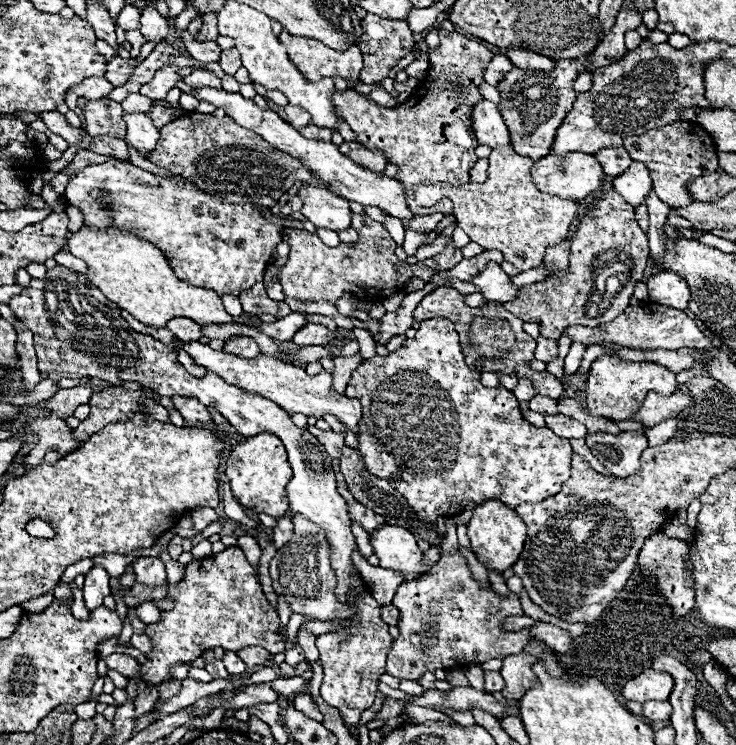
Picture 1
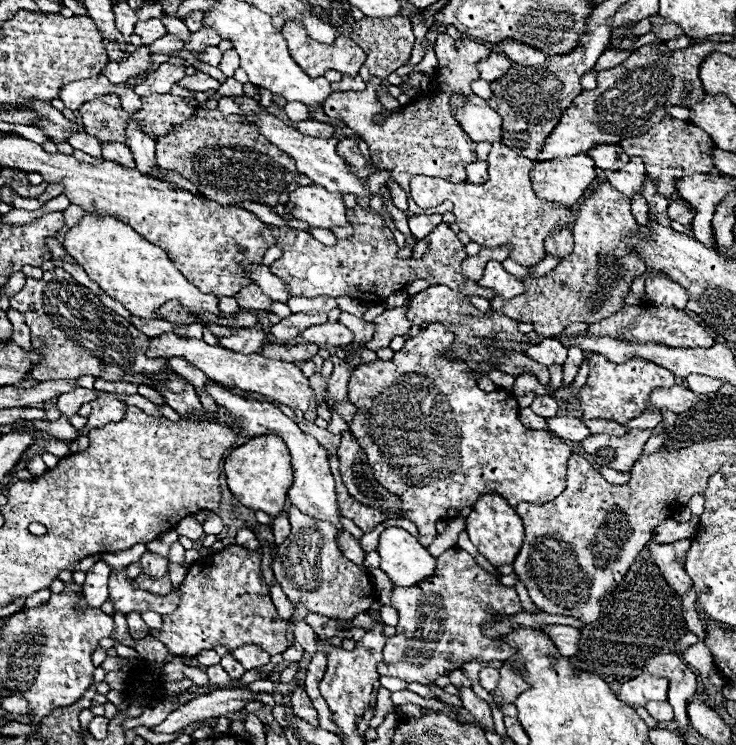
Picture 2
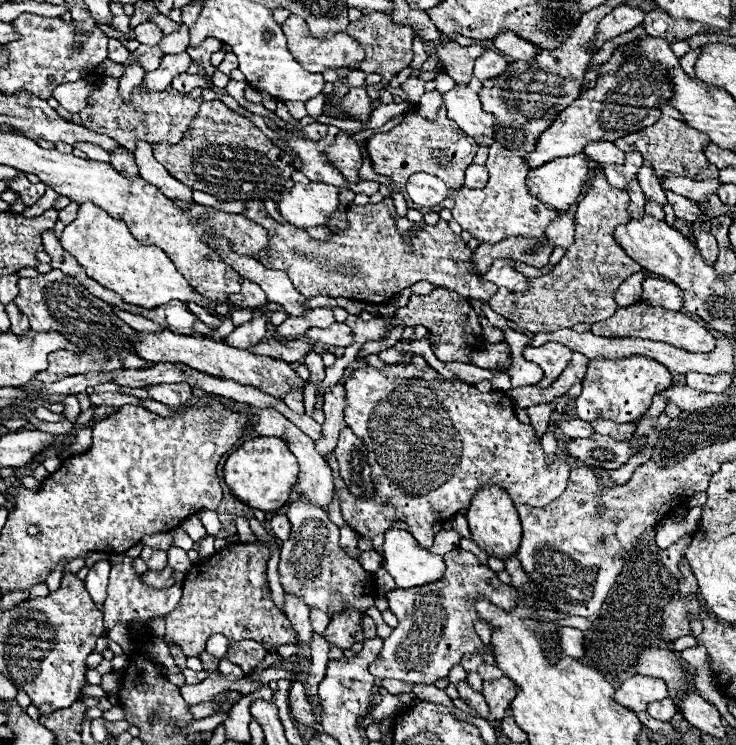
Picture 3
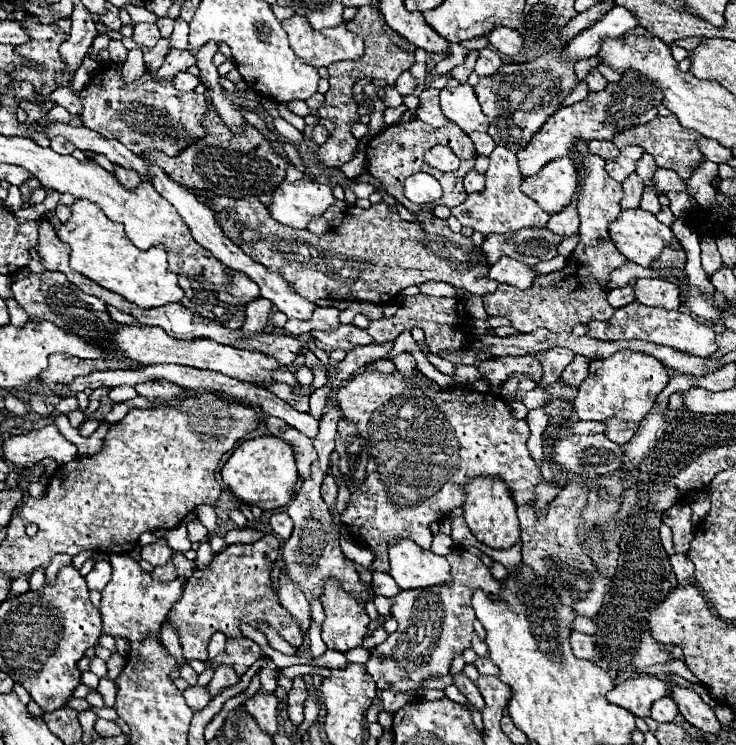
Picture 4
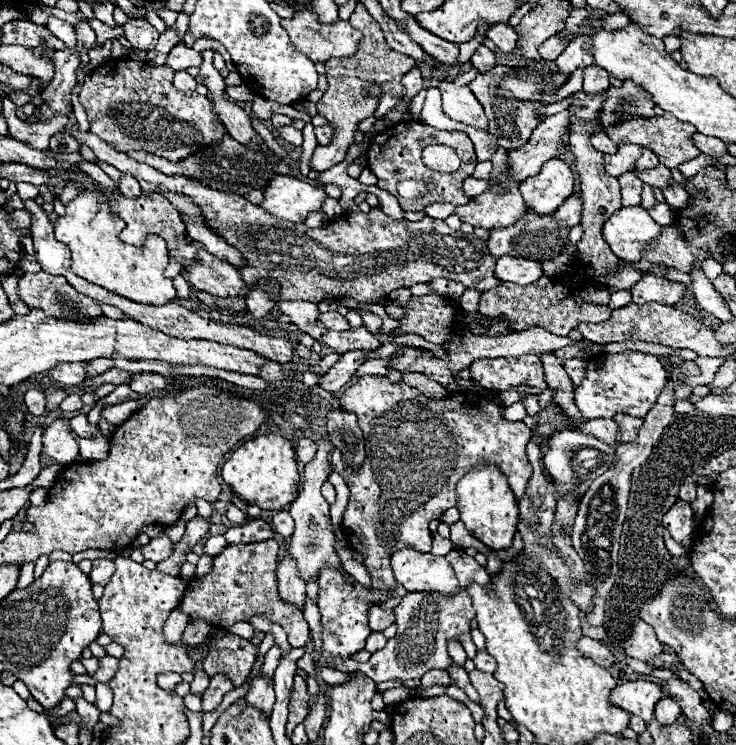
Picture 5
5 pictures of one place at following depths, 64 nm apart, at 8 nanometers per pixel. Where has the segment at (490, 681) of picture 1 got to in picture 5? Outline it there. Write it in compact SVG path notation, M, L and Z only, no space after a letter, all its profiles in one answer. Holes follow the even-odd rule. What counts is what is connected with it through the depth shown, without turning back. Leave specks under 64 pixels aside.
M478 650L472 660L474 660L476 668L482 670L482 672L490 672L490 674L496 672L496 662L494 662L494 658L486 650Z

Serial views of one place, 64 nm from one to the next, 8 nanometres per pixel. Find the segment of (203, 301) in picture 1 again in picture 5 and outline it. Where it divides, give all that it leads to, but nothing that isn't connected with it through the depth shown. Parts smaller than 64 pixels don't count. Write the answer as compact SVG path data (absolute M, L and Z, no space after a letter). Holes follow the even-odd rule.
M80 192L72 202L64 204L64 216L58 216L54 222L56 240L64 242L72 250L72 270L92 280L118 296L136 300L138 304L166 304L176 298L172 278L164 276L168 266L168 248L160 236L148 236L142 248L126 244L120 240L124 220L118 220L110 212L110 204L102 192Z

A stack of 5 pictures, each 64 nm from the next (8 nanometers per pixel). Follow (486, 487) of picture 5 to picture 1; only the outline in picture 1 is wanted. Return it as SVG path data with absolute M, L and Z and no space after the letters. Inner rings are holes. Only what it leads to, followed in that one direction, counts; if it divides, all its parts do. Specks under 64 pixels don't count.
M488 500L474 508L474 514L468 522L468 538L478 560L486 568L502 572L506 568L512 568L514 562L518 560L526 540L526 524L520 520L520 516L514 514L512 508L508 508L506 504L500 504L500 500Z

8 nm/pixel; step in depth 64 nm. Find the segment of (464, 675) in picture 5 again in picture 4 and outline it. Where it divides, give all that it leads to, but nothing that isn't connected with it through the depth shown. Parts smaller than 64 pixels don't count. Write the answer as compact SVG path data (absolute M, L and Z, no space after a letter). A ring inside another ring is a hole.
M464 672L454 674L454 686L470 700L470 704L474 704L476 708L484 708L484 700L482 700L478 688L474 686L474 682L468 676L464 676Z

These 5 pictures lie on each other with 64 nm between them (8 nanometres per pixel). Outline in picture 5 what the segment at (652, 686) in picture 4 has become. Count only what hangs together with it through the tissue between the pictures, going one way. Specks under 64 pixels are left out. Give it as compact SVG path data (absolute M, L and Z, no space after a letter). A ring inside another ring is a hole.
M636 680L636 682L626 682L626 684L616 686L610 694L610 704L642 718L644 722L650 722L654 720L652 708L662 696L664 692L656 682Z

